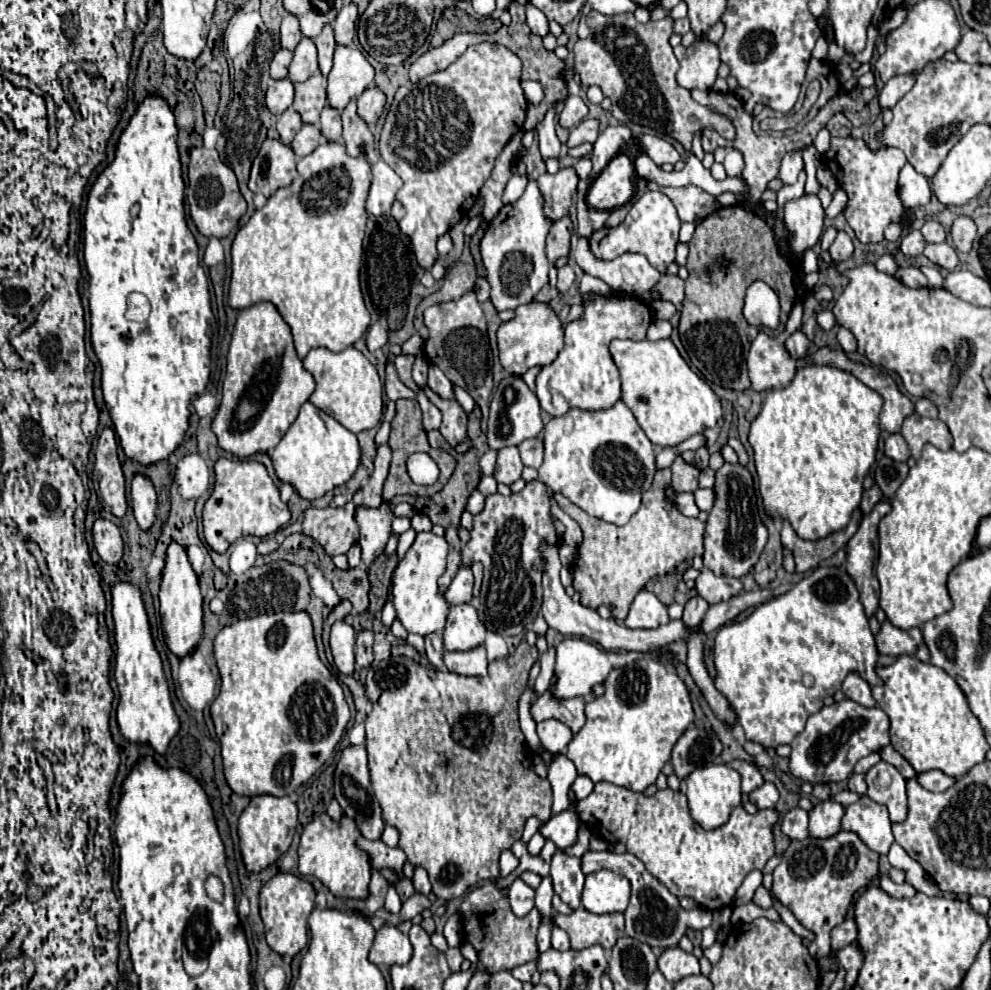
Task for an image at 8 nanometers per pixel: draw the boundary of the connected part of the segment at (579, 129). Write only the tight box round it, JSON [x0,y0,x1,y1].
[566,120,598,148]

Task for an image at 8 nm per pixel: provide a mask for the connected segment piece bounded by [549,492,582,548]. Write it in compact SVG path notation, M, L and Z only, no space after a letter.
M549 492L549 494L551 513L566 526L566 532L564 532L564 544L576 548L576 546L582 542L582 530L580 530L580 526L578 526L570 516L560 509L552 496L553 492Z

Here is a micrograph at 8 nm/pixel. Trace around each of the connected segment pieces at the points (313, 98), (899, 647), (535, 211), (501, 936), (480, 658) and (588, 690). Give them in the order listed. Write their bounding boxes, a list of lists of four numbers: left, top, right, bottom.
[[292,72,326,124],[876,620,922,656],[480,180,552,312],[462,882,540,974],[444,646,486,676],[554,638,678,698]]

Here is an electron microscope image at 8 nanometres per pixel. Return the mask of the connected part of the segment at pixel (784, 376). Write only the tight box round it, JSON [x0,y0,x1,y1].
[748,304,804,392]

